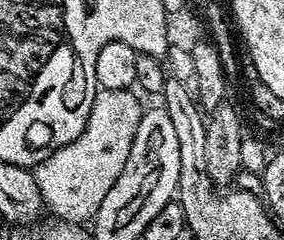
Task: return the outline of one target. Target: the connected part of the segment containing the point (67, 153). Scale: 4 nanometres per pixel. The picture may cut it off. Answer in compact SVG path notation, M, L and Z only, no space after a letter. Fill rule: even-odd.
M98 88L91 107L91 115L86 119L79 139L57 146L42 165L36 166L35 176L44 208L48 212L50 209L57 221L85 223L99 211L99 203L103 203L103 195L111 191L115 179L119 179L119 171L123 171L123 163L127 163L127 155L135 139L135 127L139 127L143 105L137 102L136 95L138 96L136 92L127 89L111 91Z

